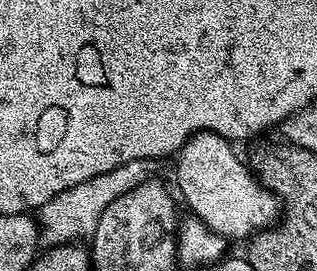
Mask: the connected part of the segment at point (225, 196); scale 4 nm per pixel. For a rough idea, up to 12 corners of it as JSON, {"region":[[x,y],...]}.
{"region":[[214,132],[176,153],[193,215],[227,241],[280,216],[278,197]]}

